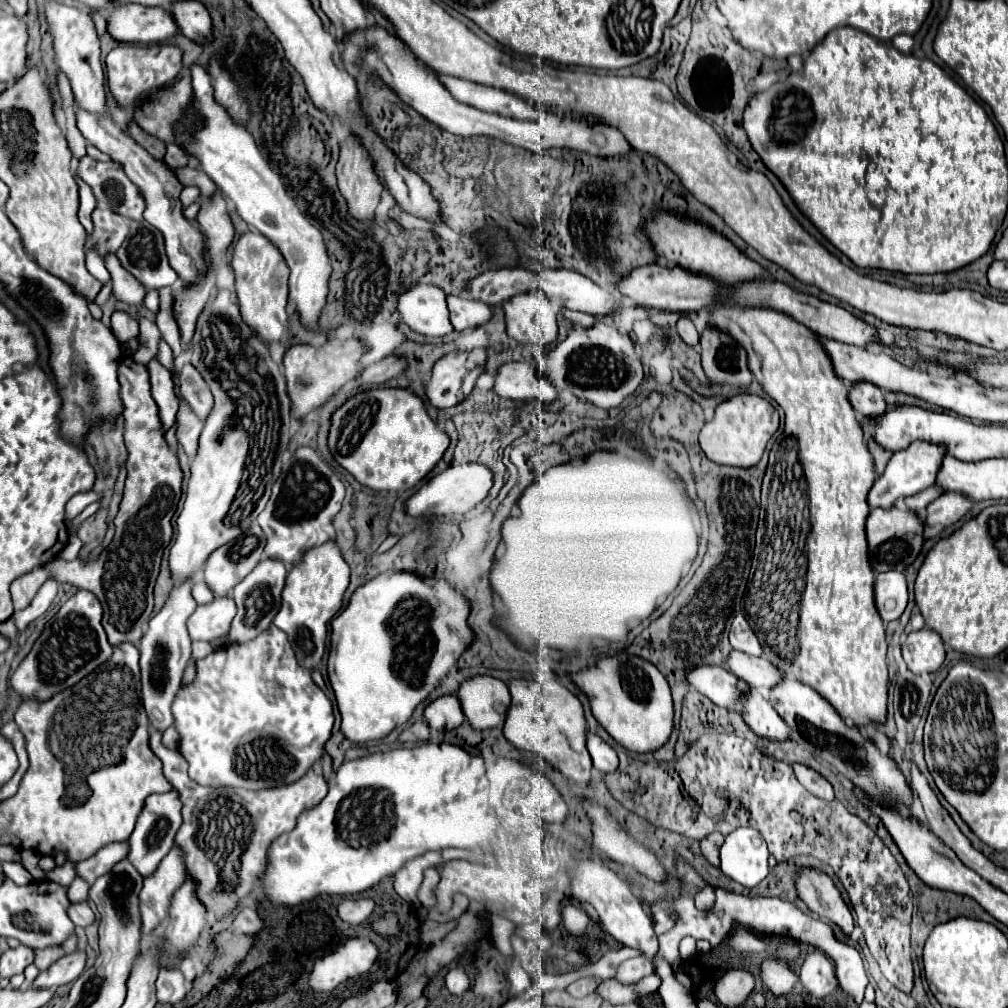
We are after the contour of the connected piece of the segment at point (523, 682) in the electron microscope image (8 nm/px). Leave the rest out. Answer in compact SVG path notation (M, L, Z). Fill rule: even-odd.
M512 679L508 681L512 703L504 721L504 737L518 749L544 757L554 769L578 785L590 781L592 759L586 749L586 719L580 701L556 679Z

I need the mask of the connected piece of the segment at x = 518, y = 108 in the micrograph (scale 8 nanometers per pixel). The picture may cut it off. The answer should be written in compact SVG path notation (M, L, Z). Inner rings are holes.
M436 73L436 77L440 77L440 83L444 83L444 87L448 87L448 91L460 103L468 103L470 107L476 107L480 111L490 111L490 113L498 113L498 115L506 115L506 117L514 117L514 119L524 119L522 117L524 111L532 107L524 99L520 99L512 93L494 89L494 87L476 85L472 81L464 81L464 79L442 75L442 73Z

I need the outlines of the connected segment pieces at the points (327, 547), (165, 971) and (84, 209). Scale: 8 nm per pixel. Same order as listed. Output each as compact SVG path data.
M336 541L322 543L320 547L314 547L312 551L306 551L302 563L290 569L282 593L282 605L276 613L276 619L272 621L278 629L282 629L298 657L298 663L306 669L318 667L322 661L324 649L326 649L326 635L328 635L328 623L330 619L340 611L342 597L350 581L350 567L342 559L342 553L336 545Z
M160 967L156 979L156 997L162 1003L176 1003L182 1001L188 993L186 981L182 973L174 967Z
M76 177L76 182L78 184L80 194L78 218L80 223L85 228L87 234L90 235L94 230L91 214L95 209L97 202L94 195L92 195L92 190L87 184L85 184L79 177Z

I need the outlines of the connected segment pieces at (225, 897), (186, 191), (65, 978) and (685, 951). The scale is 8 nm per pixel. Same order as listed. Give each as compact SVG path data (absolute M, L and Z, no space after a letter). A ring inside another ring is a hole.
M150 731L150 747L162 761L162 771L174 785L182 801L184 823L176 833L176 843L184 851L186 871L198 881L198 899L214 913L214 917L224 917L238 899L252 891L258 883L264 867L268 863L266 849L282 833L292 831L300 811L318 805L326 791L326 779L314 769L308 769L304 779L288 783L276 789L232 789L232 787L202 787L188 777L186 759L162 745L162 733ZM214 861L224 861L224 877Z
M184 187L182 193L180 193L180 201L184 203L184 209L188 205L192 205L194 201L198 201L198 197L200 197L200 189L198 187Z
M74 951L64 959L58 959L56 963L52 963L52 967L40 971L38 977L32 981L32 987L54 991L60 985L72 983L72 979L76 979L84 971L84 963L86 963L86 955L82 951Z
M684 937L684 939L680 941L678 951L680 951L680 957L682 957L682 959L690 959L690 957L696 953L696 941L694 941L692 937Z

